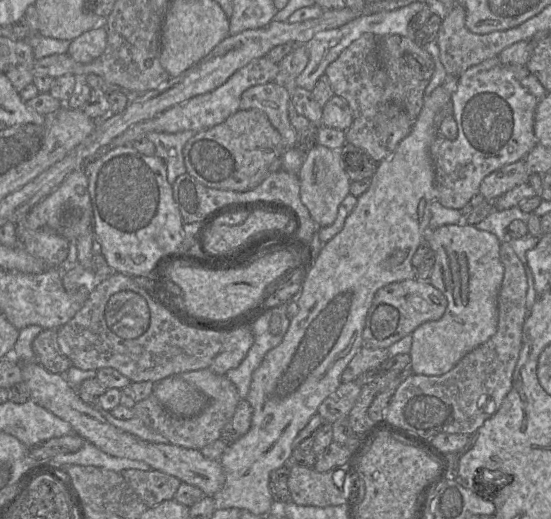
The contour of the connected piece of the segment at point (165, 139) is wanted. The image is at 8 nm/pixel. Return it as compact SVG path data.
M183 131L179 133L150 132L145 138L156 147L155 155L163 159L167 168L167 180L172 185L176 179L186 173L183 149L185 144L197 132Z

